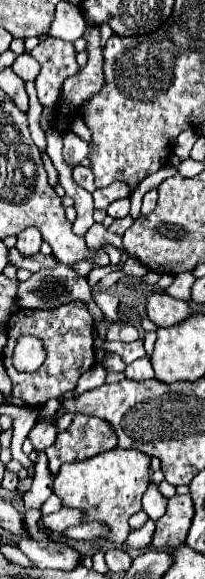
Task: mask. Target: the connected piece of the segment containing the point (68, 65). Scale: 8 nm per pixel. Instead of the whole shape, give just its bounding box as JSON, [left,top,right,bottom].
[31,36,81,108]

